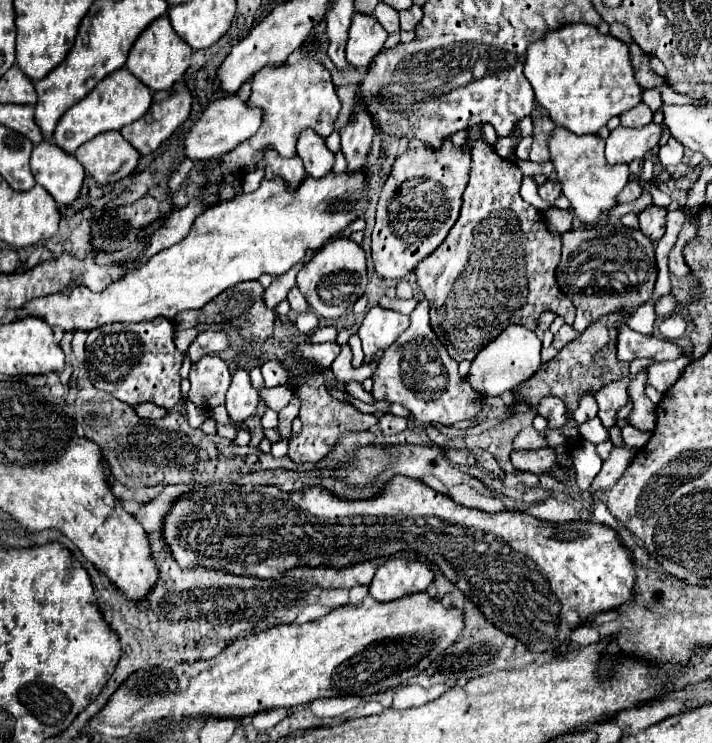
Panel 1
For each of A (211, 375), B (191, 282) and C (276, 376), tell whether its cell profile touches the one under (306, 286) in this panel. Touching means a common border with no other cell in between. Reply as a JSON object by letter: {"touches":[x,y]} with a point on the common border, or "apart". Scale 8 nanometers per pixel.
{"A":"apart","B":{"touches":[326,243]},"C":"apart"}

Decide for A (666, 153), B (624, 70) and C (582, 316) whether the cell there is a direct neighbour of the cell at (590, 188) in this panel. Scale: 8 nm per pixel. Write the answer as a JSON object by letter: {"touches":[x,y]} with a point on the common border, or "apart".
{"A":"apart","B":{"touches":[575,133]},"C":{"touches":[594,224]}}

